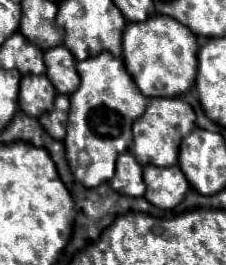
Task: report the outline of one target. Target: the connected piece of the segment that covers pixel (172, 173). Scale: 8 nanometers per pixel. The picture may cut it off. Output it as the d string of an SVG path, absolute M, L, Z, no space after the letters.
M144 167L144 183L146 183L146 199L156 205L158 209L172 209L176 207L186 191L190 189L182 169L174 167Z

